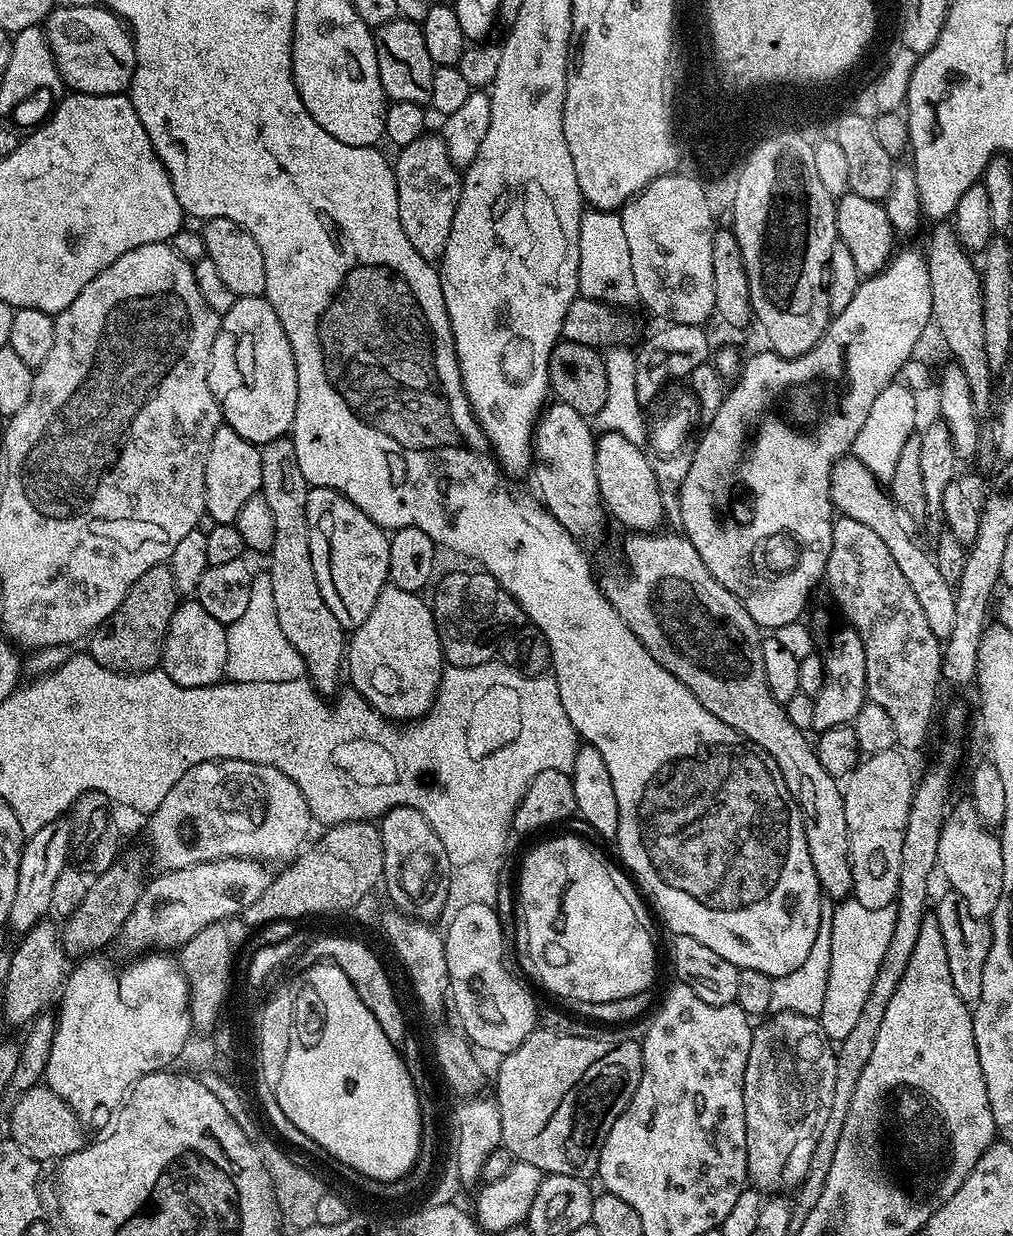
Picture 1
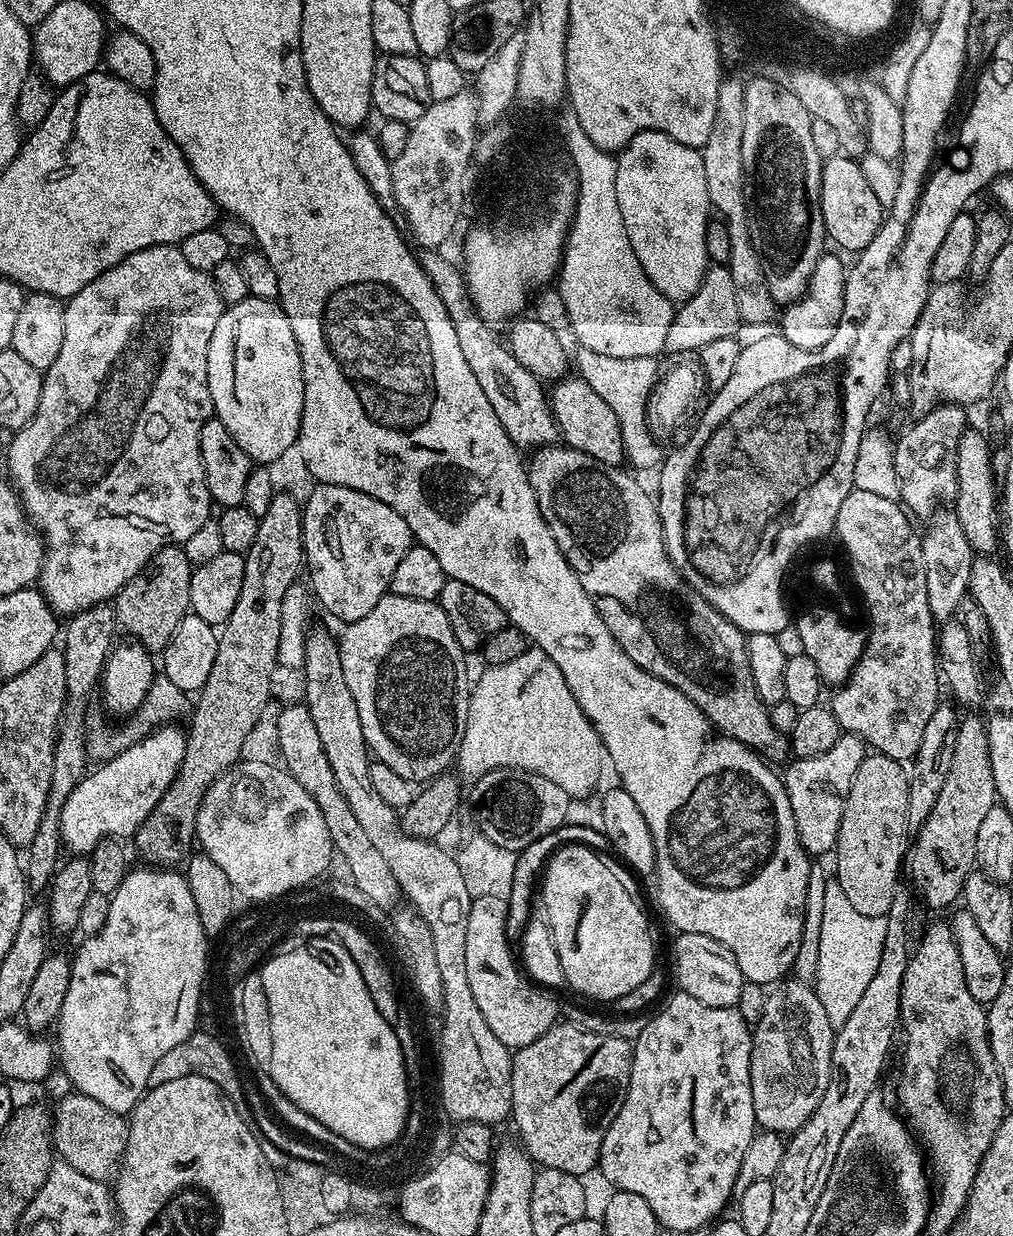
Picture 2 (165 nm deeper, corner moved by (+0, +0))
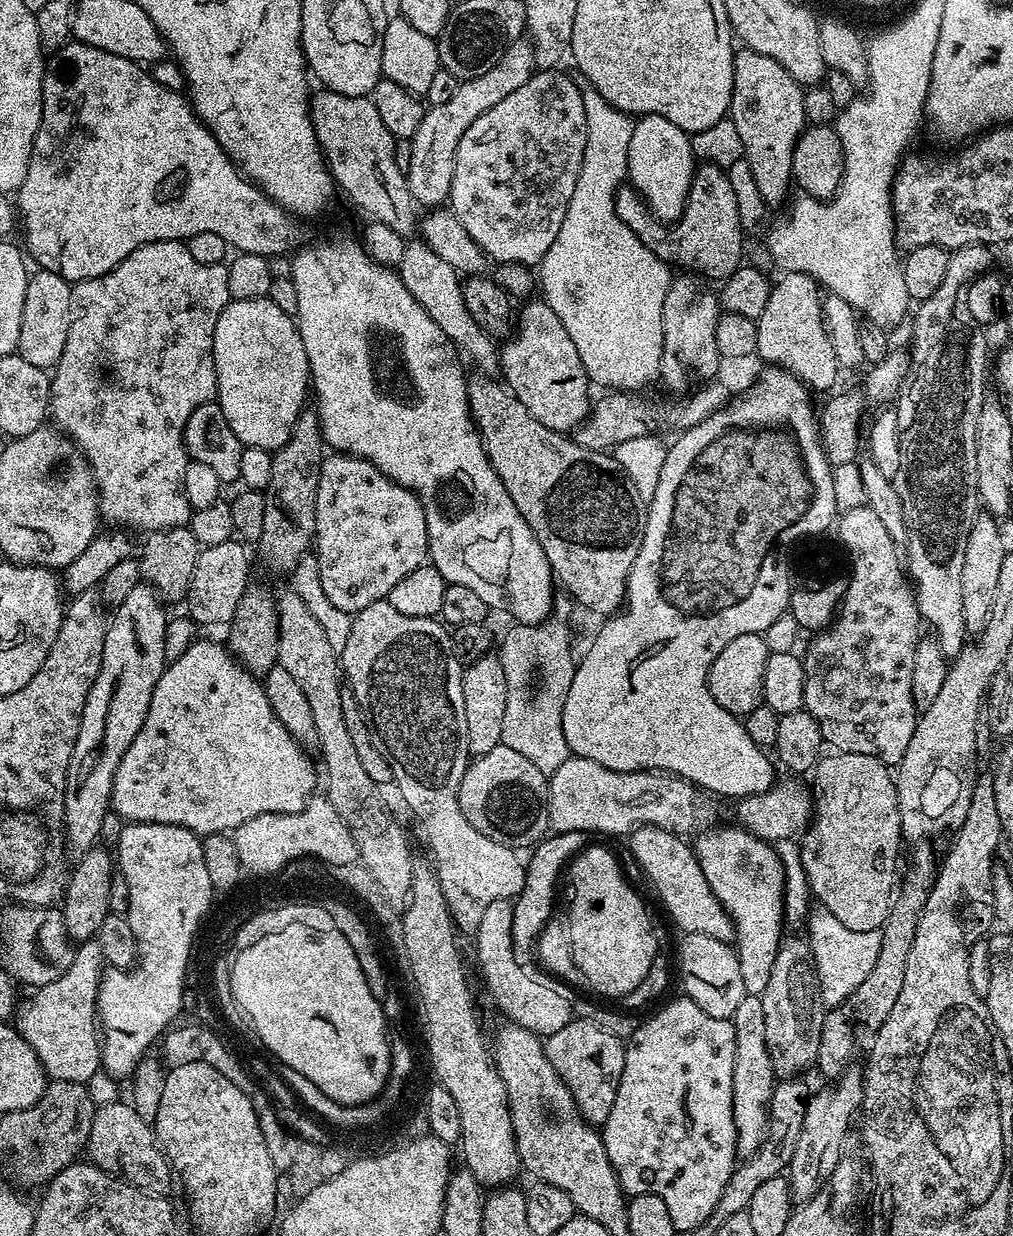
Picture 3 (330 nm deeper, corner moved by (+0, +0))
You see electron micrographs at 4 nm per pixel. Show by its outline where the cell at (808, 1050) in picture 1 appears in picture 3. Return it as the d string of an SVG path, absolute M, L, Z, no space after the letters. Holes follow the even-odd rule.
M781 939L774 967L770 969L770 982L766 982L766 990L759 996L766 1014L766 1046L772 1059L772 1068L784 1078L795 1077L803 1068L811 1069L815 1065L826 1011L812 947L807 939L788 939Z

